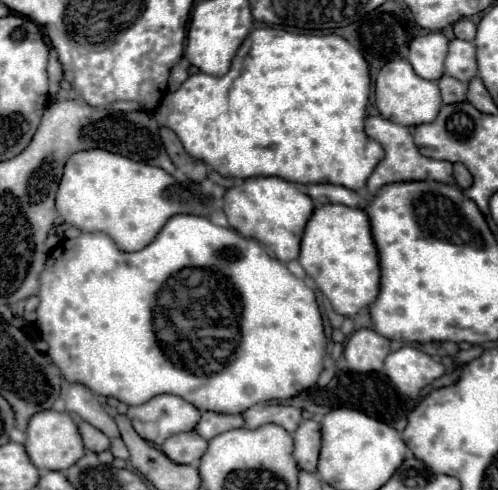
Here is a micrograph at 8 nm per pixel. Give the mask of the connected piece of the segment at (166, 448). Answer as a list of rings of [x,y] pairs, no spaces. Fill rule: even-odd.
[[[186,432],[180,436],[172,436],[172,440],[166,440],[162,444],[162,452],[178,464],[196,464],[208,448],[208,440],[198,436],[196,432]]]

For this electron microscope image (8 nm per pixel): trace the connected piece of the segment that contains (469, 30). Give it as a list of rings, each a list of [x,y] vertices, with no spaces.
[[[462,18],[462,20],[458,20],[454,24],[454,34],[456,34],[456,38],[462,38],[462,40],[472,42],[474,36],[476,36],[476,26],[468,18]]]

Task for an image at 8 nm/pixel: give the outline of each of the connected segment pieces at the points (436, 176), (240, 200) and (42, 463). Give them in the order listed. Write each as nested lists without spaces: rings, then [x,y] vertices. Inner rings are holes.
[[[368,116],[366,118],[366,134],[380,142],[386,156],[384,160],[376,166],[376,170],[372,172],[372,176],[368,178],[366,190],[370,196],[376,196],[378,190],[386,184],[394,184],[394,182],[418,182],[418,180],[434,180],[434,182],[442,182],[442,184],[454,184],[454,176],[452,176],[452,164],[450,162],[442,162],[442,160],[428,160],[426,156],[422,156],[412,140],[412,134],[406,126],[394,124],[382,116]]]
[[[260,176],[248,178],[242,186],[230,188],[224,200],[224,212],[236,232],[246,238],[254,238],[262,246],[270,248],[280,262],[290,262],[298,258],[304,226],[316,208],[304,188],[276,176]]]
[[[56,410],[38,412],[30,420],[26,436],[28,436],[28,440],[24,444],[26,452],[28,452],[30,460],[34,462],[34,466],[38,470],[68,470],[86,452],[82,436],[80,436],[80,430],[78,430],[78,424],[66,412],[56,412]]]

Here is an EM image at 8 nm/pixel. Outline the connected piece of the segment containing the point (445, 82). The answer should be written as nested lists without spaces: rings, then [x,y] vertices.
[[[442,76],[438,80],[438,86],[440,86],[440,92],[442,92],[442,100],[444,104],[458,104],[458,102],[464,102],[466,100],[466,84],[460,82],[460,80],[452,80],[452,76]]]

